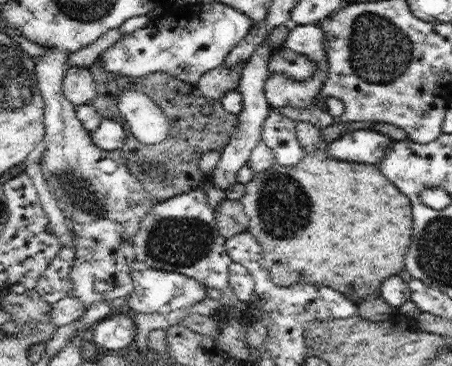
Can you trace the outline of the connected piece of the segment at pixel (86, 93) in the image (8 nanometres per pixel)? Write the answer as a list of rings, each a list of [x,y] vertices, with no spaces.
[[[69,67],[62,80],[62,92],[76,107],[92,104],[97,97],[95,79],[87,67]]]

